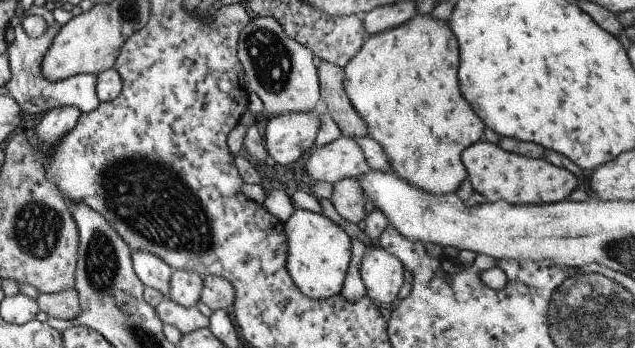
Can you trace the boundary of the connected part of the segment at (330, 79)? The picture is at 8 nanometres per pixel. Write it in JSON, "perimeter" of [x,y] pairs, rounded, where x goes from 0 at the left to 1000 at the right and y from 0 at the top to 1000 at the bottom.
{"perimeter":[[[507,178],[499,190],[499,204],[506,279],[515,296],[517,328],[531,353],[539,388],[548,397],[581,397],[578,359],[565,336],[565,325],[559,319],[559,307],[553,302],[553,290],[543,267],[540,250],[540,233],[543,233],[542,195],[518,178]]]}

